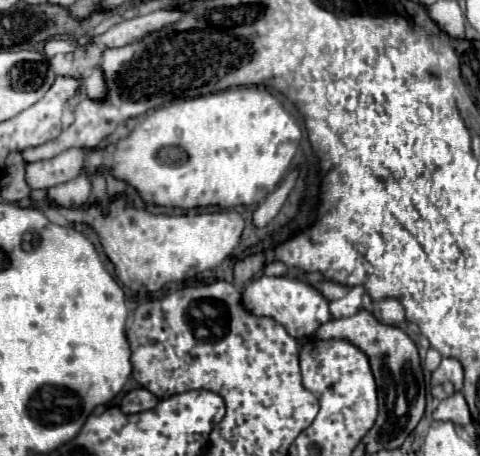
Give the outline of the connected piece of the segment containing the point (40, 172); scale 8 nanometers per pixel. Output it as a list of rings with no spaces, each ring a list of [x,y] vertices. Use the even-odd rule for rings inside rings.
[[[54,156],[52,160],[40,160],[26,166],[26,184],[32,188],[30,198],[34,202],[48,200],[48,188],[70,182],[84,174],[84,156]]]

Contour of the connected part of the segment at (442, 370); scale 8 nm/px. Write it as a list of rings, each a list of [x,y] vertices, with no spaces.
[[[442,358],[442,364],[438,370],[432,372],[432,396],[434,398],[446,398],[446,392],[442,388],[444,382],[452,382],[454,390],[462,390],[464,382],[464,368],[456,358]]]

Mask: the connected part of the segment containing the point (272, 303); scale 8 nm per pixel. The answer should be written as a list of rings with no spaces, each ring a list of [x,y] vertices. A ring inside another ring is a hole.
[[[260,276],[246,284],[242,290],[242,304],[254,312],[254,316],[270,316],[278,320],[290,332],[294,338],[312,338],[314,332],[330,320],[328,312],[328,300],[314,290],[312,286],[300,282],[300,280],[290,280],[290,278],[278,278],[278,276]]]

